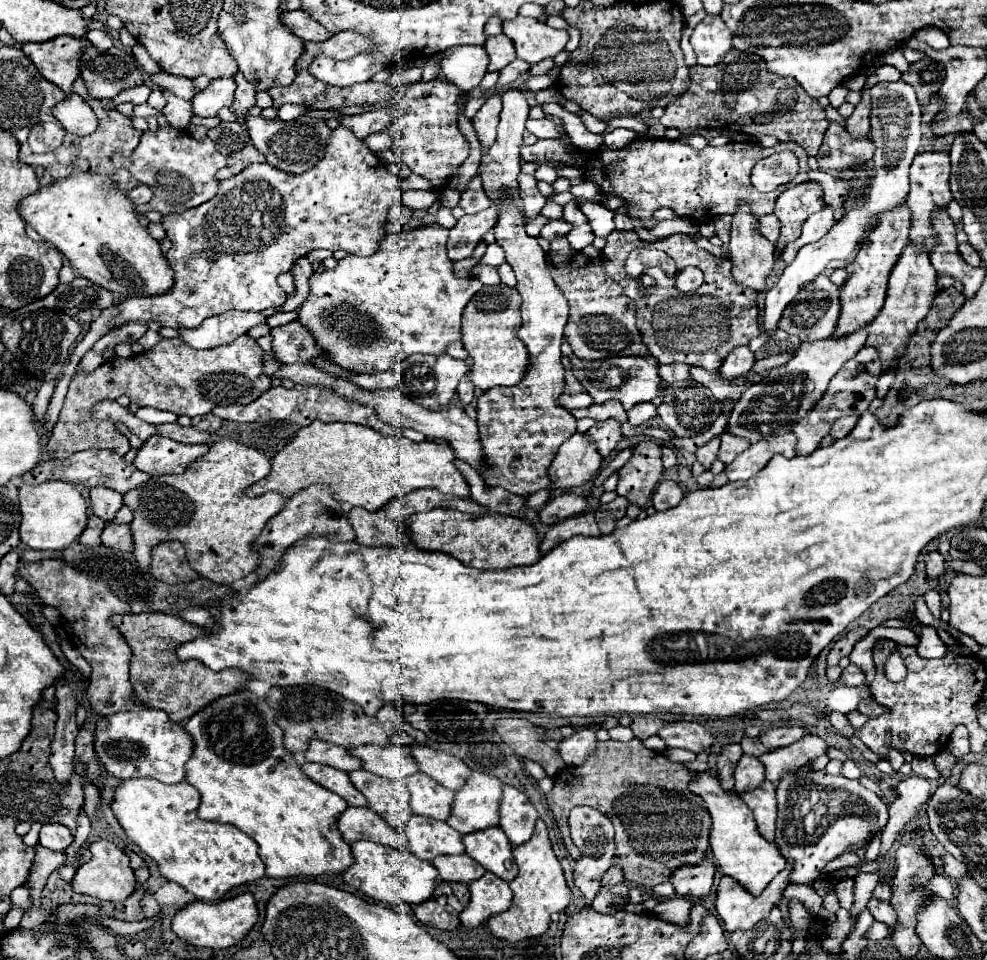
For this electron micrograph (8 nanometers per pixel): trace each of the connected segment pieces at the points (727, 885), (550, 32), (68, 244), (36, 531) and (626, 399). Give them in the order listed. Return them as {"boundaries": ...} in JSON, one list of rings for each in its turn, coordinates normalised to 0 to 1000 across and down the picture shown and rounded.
{"boundaries":[[[[801,899],[799,905],[793,905],[769,934],[755,930],[755,926],[741,914],[733,914],[726,924],[724,945],[735,968],[743,972],[747,968],[763,968],[769,959],[775,959],[779,949],[785,945],[787,934],[791,934],[793,926],[801,920],[799,909]]],[[[528,16],[510,22],[510,34],[520,43],[524,59],[538,68],[552,59],[562,59],[576,43],[574,32],[564,32],[546,20]]],[[[72,180],[64,186],[54,186],[54,191],[40,195],[37,201],[31,201],[21,207],[17,214],[21,228],[31,234],[46,251],[54,253],[72,274],[78,286],[88,289],[90,293],[121,305],[121,307],[159,307],[167,305],[175,295],[175,284],[163,264],[163,257],[157,249],[151,247],[149,239],[141,232],[137,214],[131,209],[129,201],[119,197],[119,193],[100,180]]],[[[46,501],[40,505],[19,503],[19,524],[21,524],[21,566],[31,572],[66,572],[88,547],[88,524],[78,507],[66,501]]],[[[570,353],[570,359],[568,359],[568,366],[570,366],[570,370],[579,372],[585,395],[591,399],[591,403],[597,407],[597,411],[601,414],[603,420],[611,420],[615,416],[625,416],[625,418],[631,420],[633,428],[637,428],[639,424],[643,424],[647,420],[653,420],[653,418],[662,418],[664,414],[670,414],[676,407],[674,397],[666,389],[668,378],[660,370],[653,370],[653,372],[647,372],[647,370],[615,372],[615,374],[605,374],[605,376],[591,376],[591,374],[585,374],[579,368],[579,359],[572,353]]]]}

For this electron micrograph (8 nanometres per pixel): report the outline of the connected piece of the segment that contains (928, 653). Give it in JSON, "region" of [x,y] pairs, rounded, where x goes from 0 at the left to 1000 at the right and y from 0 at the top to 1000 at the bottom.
{"region":[[[919,643],[921,651],[927,655],[927,659],[931,661],[933,670],[931,670],[931,680],[933,684],[939,684],[939,686],[947,686],[947,684],[955,684],[961,676],[959,672],[953,668],[953,664],[949,661],[949,655],[941,653],[941,651],[931,651],[927,643]]]}

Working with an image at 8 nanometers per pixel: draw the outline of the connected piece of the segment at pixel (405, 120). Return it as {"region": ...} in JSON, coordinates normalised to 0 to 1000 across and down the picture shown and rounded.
{"region":[[[451,82],[441,84],[425,84],[414,89],[410,95],[402,97],[394,109],[406,109],[412,118],[400,122],[400,126],[392,132],[398,143],[398,159],[404,168],[412,170],[418,180],[433,184],[439,191],[439,197],[449,197],[457,178],[467,172],[475,161],[475,149],[463,134],[463,105],[469,101],[469,95]]]}

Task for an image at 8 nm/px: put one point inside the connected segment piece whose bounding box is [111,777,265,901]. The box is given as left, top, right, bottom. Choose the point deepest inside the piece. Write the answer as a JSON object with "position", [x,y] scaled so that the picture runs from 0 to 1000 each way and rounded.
{"position":[210,895]}

